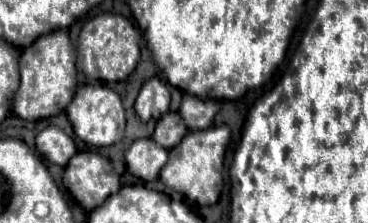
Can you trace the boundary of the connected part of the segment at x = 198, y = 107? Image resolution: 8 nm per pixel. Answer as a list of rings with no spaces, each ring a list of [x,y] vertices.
[[[185,95],[179,113],[183,115],[183,121],[185,121],[187,129],[193,131],[193,129],[207,129],[207,127],[211,127],[217,109],[219,109],[219,105],[213,99],[203,101],[199,97]]]

